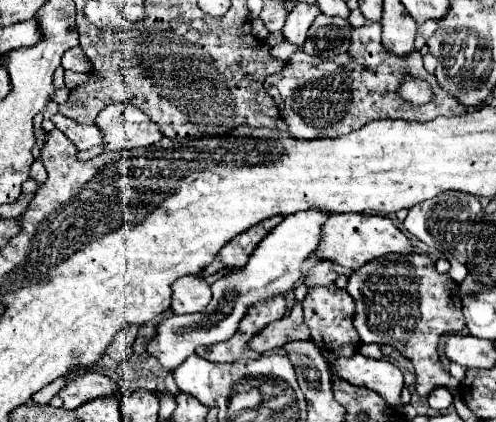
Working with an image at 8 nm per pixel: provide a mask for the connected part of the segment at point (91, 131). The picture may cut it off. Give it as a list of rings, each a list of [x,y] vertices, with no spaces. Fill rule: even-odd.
[[[60,113],[52,115],[52,123],[76,145],[78,151],[90,149],[94,145],[102,145],[102,133],[96,129],[96,125],[80,125]]]

